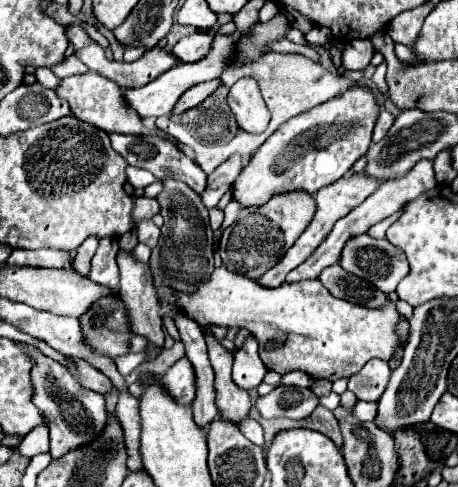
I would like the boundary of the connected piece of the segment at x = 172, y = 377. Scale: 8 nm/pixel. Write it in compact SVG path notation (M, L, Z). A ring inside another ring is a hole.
M186 355L164 373L162 381L164 381L164 387L176 397L176 401L180 401L180 403L194 401L194 397L196 397L196 371Z

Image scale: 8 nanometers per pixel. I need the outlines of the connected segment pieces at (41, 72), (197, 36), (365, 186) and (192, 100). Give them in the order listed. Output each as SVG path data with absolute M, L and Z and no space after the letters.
M38 67L38 69L34 71L34 75L36 75L38 83L40 83L42 87L48 87L48 89L54 89L54 87L60 83L60 79L58 79L50 69L44 69L44 67Z
M196 31L184 39L180 39L174 47L172 47L172 53L184 61L184 63L194 63L194 61L200 61L204 59L204 55L208 55L210 47L212 47L212 39L214 35L212 33L204 33L204 31Z
M352 173L352 175L344 175L344 179L338 179L336 183L328 185L328 187L322 187L318 193L316 193L316 203L318 203L318 211L312 219L312 223L306 227L306 231L300 235L300 239L290 247L290 251L282 257L282 261L278 265L274 265L270 271L266 271L258 281L260 285L264 287L278 287L280 283L284 283L286 275L298 267L300 263L304 263L308 259L308 255L312 255L312 251L316 251L316 247L322 243L322 239L328 237L328 231L332 231L334 223L338 219L342 219L344 215L348 215L352 211L352 207L358 207L372 191L376 191L376 187L380 183L384 183L386 179L368 179L368 175L364 173Z
M212 79L212 81L204 81L204 83L198 83L196 87L190 87L176 103L174 107L174 113L184 113L196 105L200 105L200 101L204 101L206 97L210 97L218 87L220 87L220 79Z

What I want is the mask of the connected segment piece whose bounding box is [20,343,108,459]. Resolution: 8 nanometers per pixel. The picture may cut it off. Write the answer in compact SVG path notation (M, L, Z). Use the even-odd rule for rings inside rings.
M20 343L20 347L24 347L24 353L34 361L32 367L32 403L42 411L44 423L50 429L50 453L52 457L62 457L64 453L68 453L70 449L76 449L84 443L90 443L94 437L100 435L100 431L104 429L108 411L104 405L104 397L92 389L82 387L70 373L68 369L46 357L38 347L28 345L28 343Z

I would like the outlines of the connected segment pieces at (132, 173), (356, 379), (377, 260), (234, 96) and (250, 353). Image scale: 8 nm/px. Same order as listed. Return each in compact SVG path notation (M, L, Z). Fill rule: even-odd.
M126 167L126 177L128 177L128 183L130 183L134 189L144 189L146 185L150 185L150 183L156 181L156 177L154 177L150 171L136 169L136 167Z
M372 359L364 365L364 369L350 377L348 389L362 401L378 401L384 393L390 379L388 363L382 359Z
M358 235L356 239L348 239L348 245L344 245L344 251L340 253L340 267L360 279L366 279L374 287L382 289L386 295L396 291L396 285L408 275L408 261L406 255L392 247L386 239L378 241L370 235Z
M238 79L228 93L228 105L236 115L238 127L248 133L262 133L268 127L270 111L254 79Z
M250 335L248 343L234 355L234 367L232 367L232 379L238 387L250 391L252 387L258 387L266 375L266 367L258 355L260 345L256 343L256 337Z

